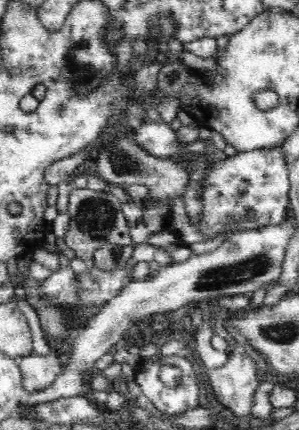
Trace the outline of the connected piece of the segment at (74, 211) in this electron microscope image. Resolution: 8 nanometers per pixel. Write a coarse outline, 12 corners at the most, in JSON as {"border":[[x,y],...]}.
{"border":[[73,189],[65,244],[87,262],[104,244],[131,245],[112,193]]}

